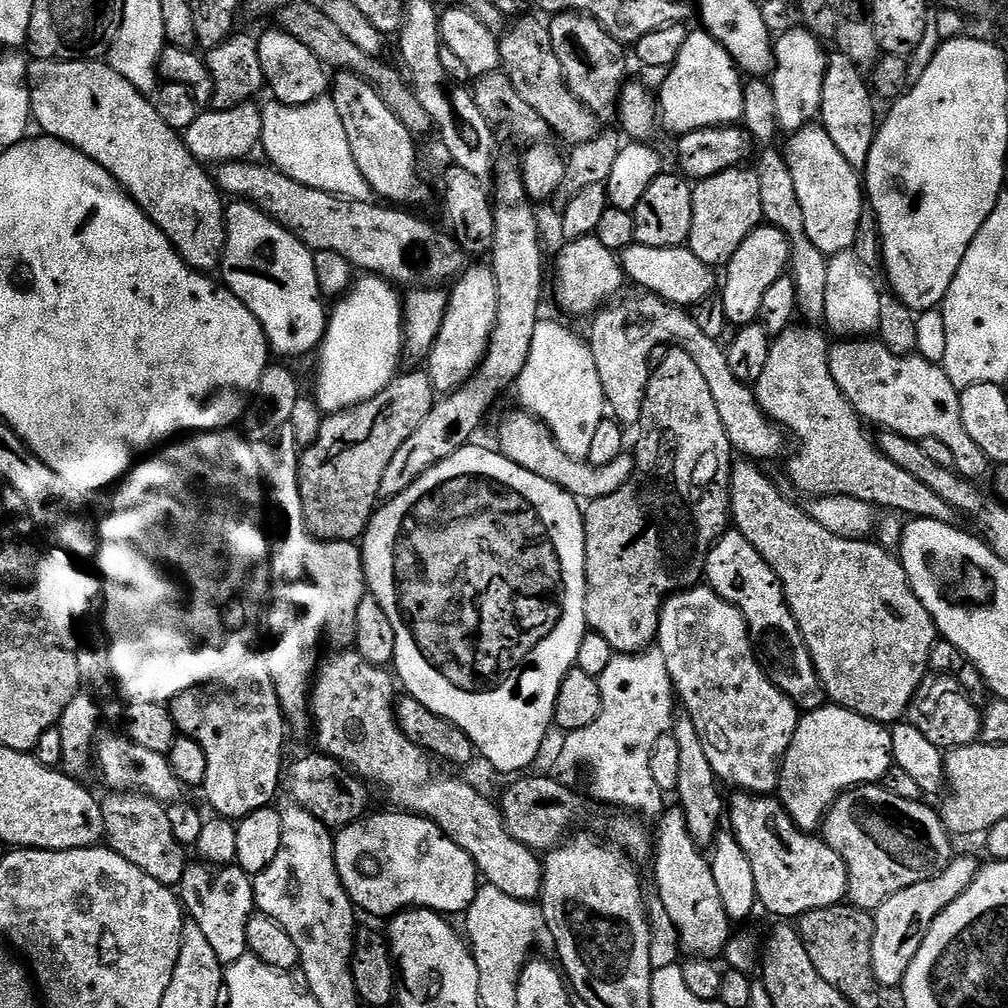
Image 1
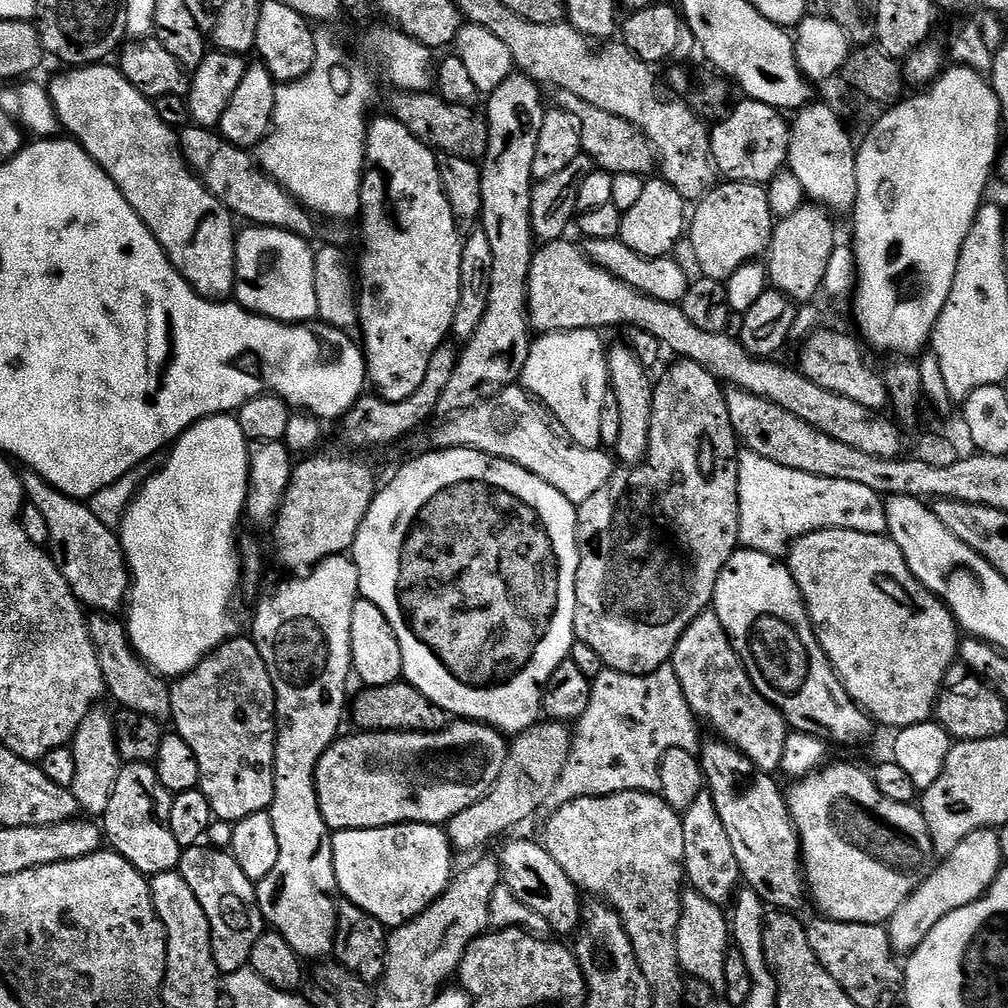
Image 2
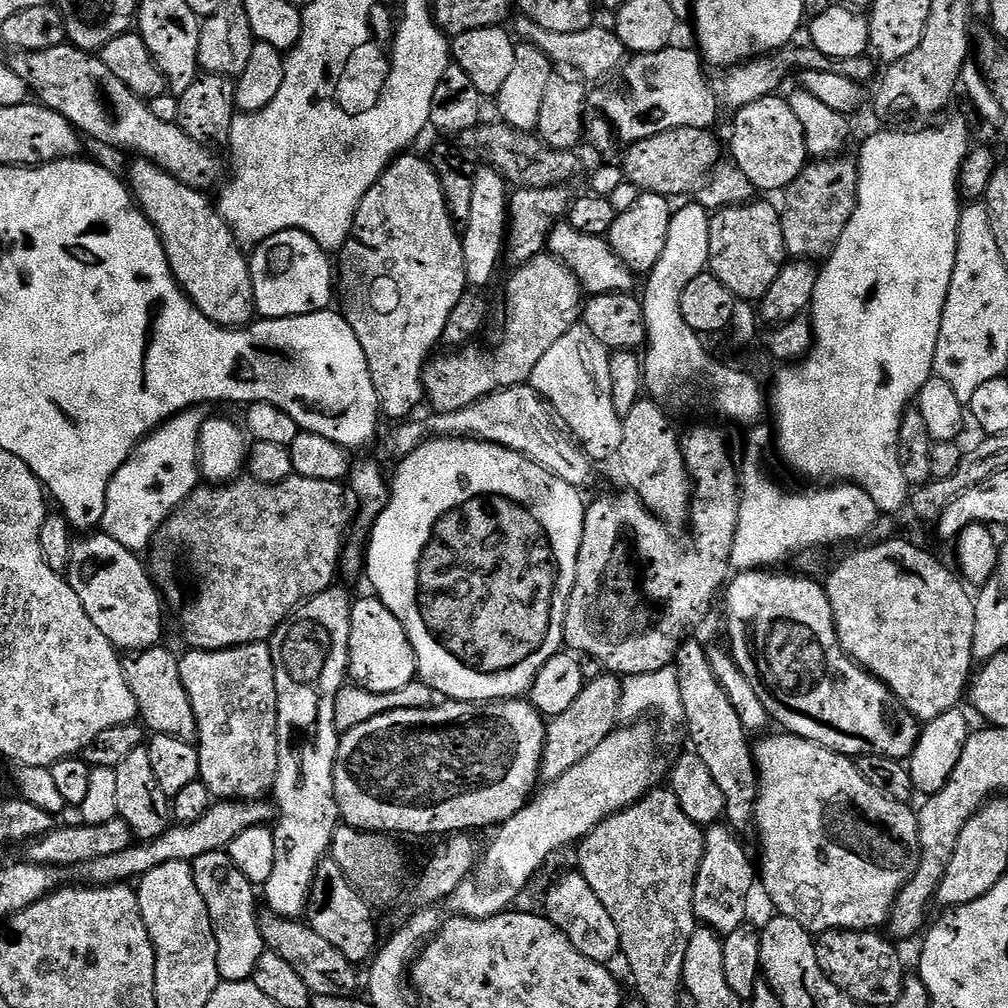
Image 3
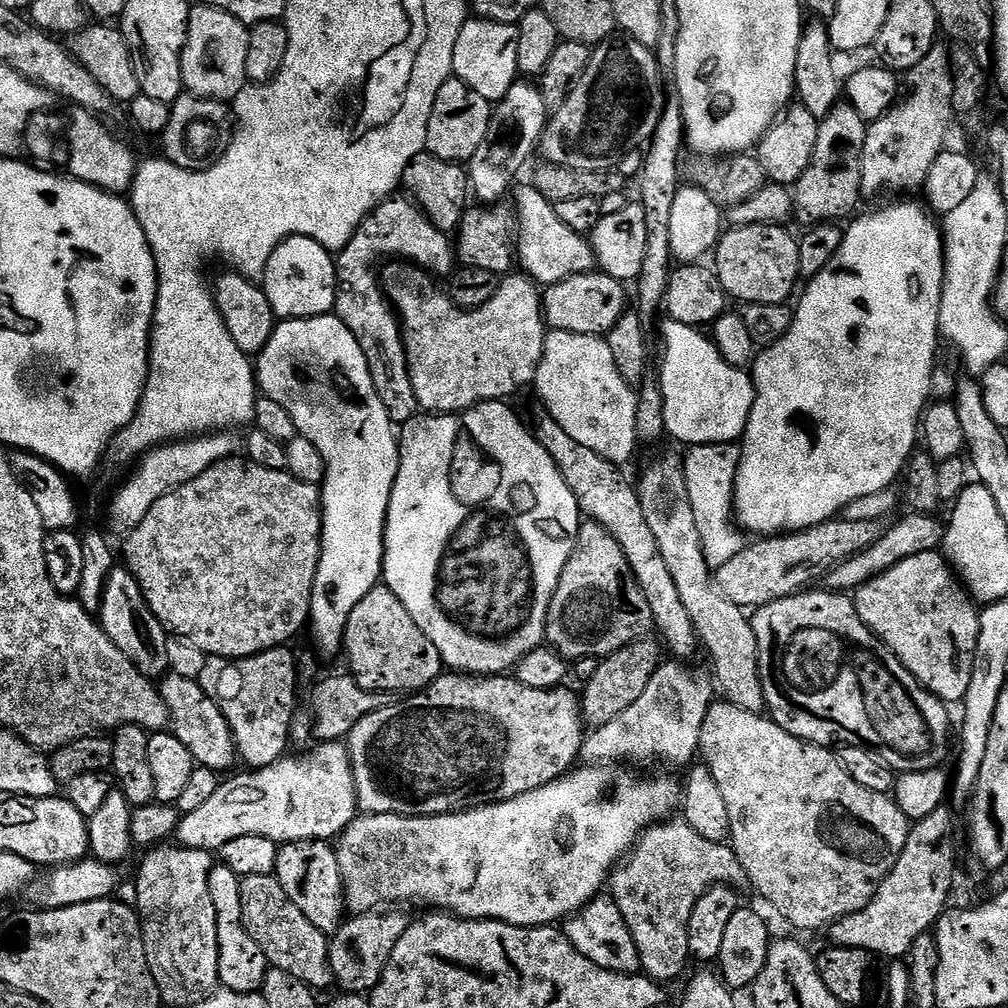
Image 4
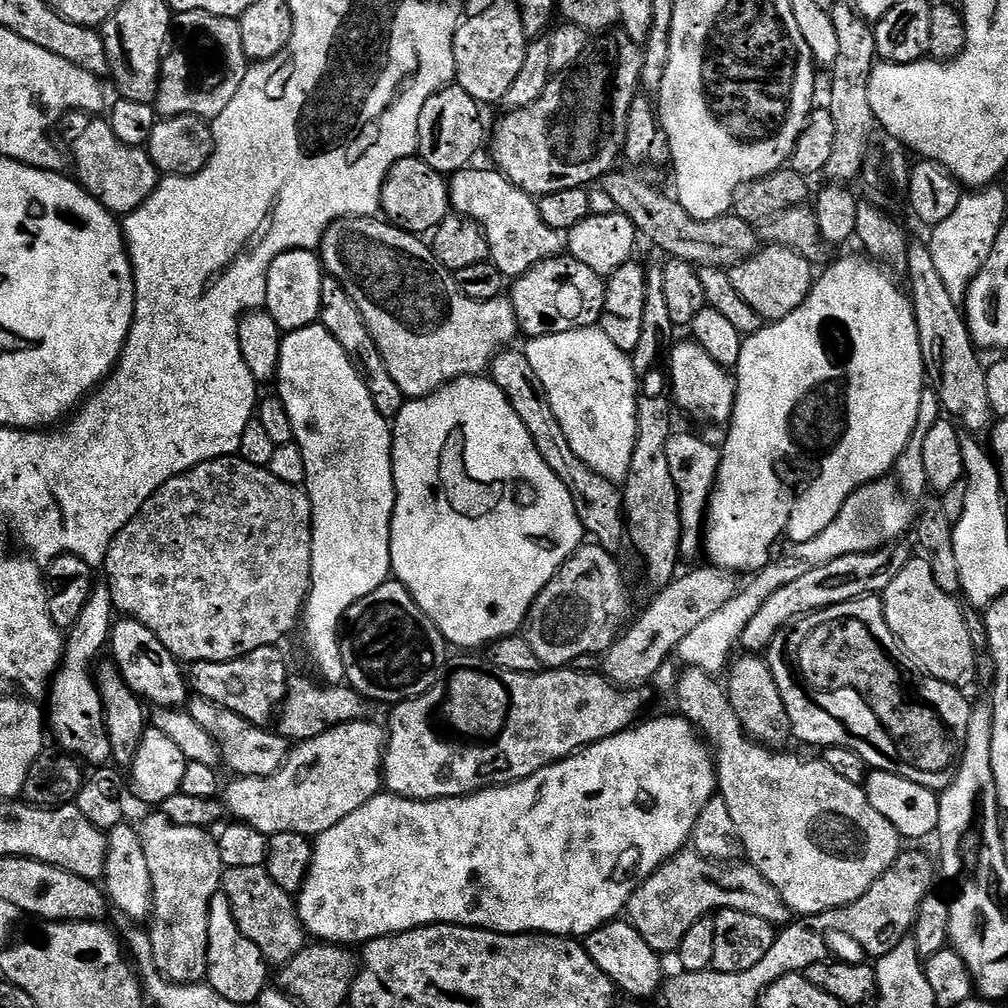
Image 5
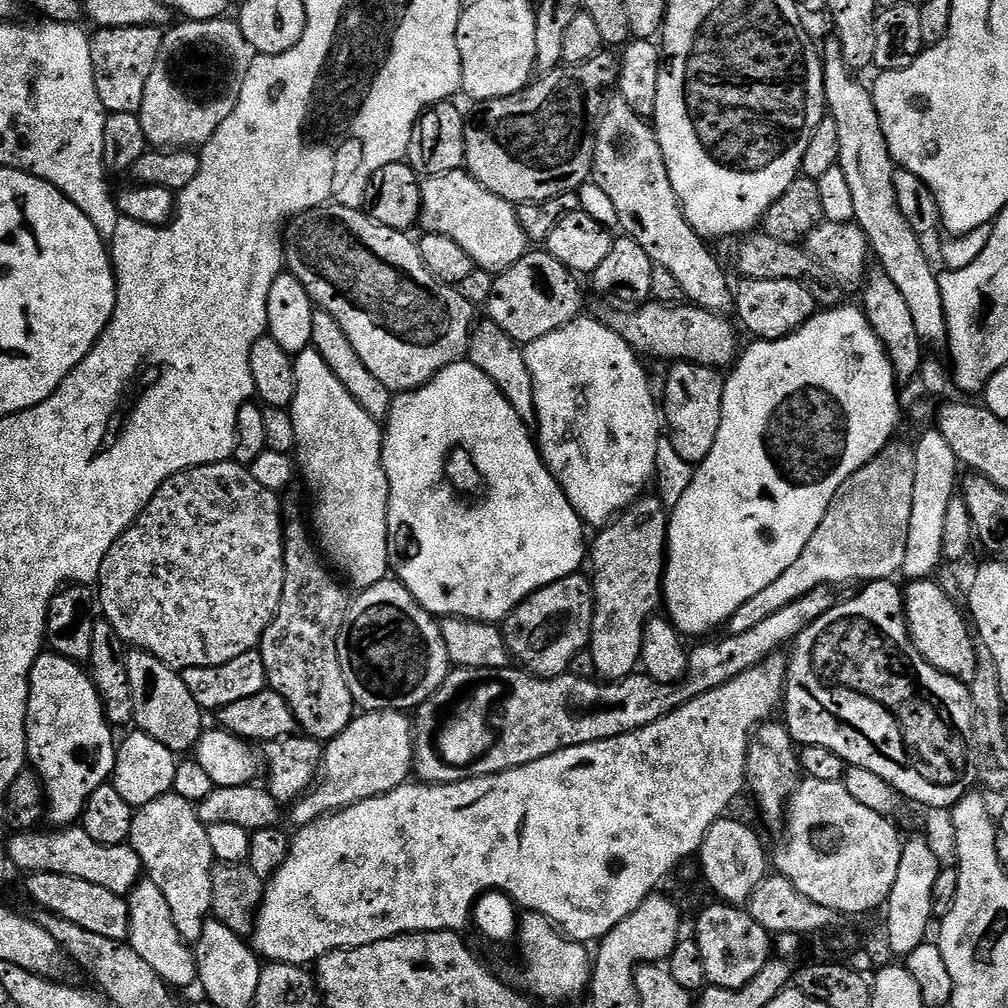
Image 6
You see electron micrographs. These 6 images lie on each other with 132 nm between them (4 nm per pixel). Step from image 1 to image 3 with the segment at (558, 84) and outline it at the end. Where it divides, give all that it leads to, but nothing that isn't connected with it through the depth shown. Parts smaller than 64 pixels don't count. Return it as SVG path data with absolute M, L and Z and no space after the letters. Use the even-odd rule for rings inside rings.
M675 128L627 145L622 159L625 181L632 183L640 192L653 192L669 198L683 192L691 193L721 163L720 144L714 133L706 128Z

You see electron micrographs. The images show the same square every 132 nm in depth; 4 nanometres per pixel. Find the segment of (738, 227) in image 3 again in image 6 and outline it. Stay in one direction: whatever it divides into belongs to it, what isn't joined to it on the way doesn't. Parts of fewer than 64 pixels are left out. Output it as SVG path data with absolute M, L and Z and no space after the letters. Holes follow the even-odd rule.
M744 278L739 282L741 284L737 283L734 288L734 316L742 328L744 323L745 330L753 332L756 340L777 340L783 336L791 336L818 311L811 287L799 280Z

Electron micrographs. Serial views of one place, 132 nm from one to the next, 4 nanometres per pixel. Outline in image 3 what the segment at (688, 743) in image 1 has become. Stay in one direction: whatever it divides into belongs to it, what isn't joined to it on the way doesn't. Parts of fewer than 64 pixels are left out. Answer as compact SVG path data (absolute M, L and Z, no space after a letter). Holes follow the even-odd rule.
M727 823L713 824L704 833L704 853L698 866L698 878L694 882L692 914L705 928L711 928L721 937L738 930L749 919L748 895L758 884L758 868L748 857L746 849Z

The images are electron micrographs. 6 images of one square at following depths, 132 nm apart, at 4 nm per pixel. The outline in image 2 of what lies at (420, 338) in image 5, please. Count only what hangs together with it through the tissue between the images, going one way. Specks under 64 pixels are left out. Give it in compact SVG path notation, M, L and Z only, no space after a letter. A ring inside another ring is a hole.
M565 238L541 243L532 259L528 279L528 322L537 333L583 328L605 330L615 324L628 324L654 334L667 351L669 348L673 352L673 357L698 362L698 366L725 385L741 388L744 392L782 406L782 410L802 418L802 422L810 422L810 426L822 430L822 434L830 434L830 438L838 438L838 442L846 442L846 446L862 450L862 454L874 454L874 458L887 460L898 460L905 455L905 429L891 415L858 406L854 398L822 390L822 386L810 382L810 378L803 376L795 367L787 368L784 364L776 364L780 362L775 359L750 355L735 335L698 330L698 326L686 318L680 304L658 302L658 298L650 298L631 288L605 268L600 268L581 245L579 248L570 240Z

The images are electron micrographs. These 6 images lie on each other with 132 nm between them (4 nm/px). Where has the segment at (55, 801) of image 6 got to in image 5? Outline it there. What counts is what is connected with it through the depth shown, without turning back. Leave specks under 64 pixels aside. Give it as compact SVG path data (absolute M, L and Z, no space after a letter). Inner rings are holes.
M97 583L86 598L86 606L82 606L82 615L78 617L78 622L67 633L64 658L60 661L60 670L50 685L46 724L50 729L51 739L53 736L60 743L61 753L85 765L104 766L112 758L110 738L104 725L104 703L94 679L94 665L97 663L96 655L103 648L105 651L109 647L113 623L114 609L110 590L107 583Z

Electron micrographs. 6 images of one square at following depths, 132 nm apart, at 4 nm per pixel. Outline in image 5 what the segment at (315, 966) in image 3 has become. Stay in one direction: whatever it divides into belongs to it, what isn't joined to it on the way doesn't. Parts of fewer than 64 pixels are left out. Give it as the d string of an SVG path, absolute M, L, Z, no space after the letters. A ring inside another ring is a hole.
M238 866L227 869L222 877L222 891L230 902L230 910L234 910L238 930L242 930L242 934L250 938L258 950L262 950L269 965L283 966L305 948L306 933L300 924L293 897L282 890L274 878L270 878L267 867Z

